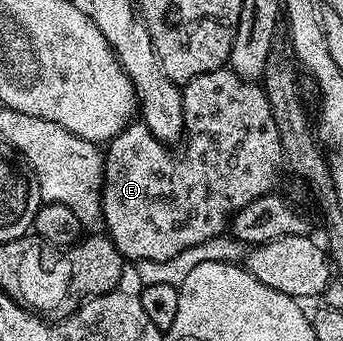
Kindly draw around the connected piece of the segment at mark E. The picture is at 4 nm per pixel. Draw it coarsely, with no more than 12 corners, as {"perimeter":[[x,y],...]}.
{"perimeter":[[259,83],[183,85],[184,152],[143,122],[104,152],[125,261],[172,260],[275,193]]}

